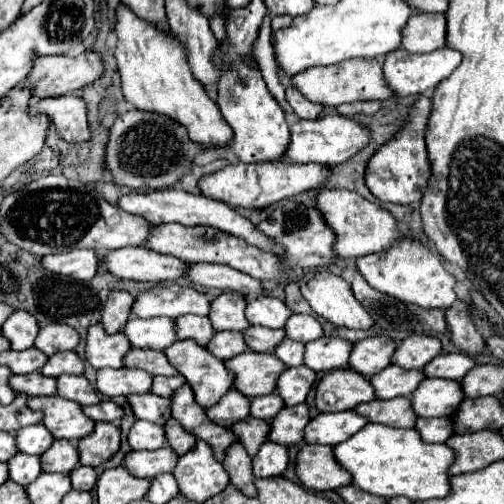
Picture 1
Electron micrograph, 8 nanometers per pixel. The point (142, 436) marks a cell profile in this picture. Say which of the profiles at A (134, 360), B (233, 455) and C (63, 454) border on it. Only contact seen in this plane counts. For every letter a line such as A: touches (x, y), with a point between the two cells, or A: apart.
A: apart
B: apart
C: apart

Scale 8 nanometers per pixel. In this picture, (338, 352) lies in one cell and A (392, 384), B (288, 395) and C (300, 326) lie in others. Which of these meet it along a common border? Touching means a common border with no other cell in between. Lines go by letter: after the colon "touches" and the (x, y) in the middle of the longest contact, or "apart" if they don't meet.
A: apart
B: touches (309, 368)
C: touches (314, 339)

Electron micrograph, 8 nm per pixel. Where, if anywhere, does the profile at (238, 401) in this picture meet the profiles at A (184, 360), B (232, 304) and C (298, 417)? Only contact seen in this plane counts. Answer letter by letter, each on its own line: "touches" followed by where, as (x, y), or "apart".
A: touches (219, 398)
B: apart
C: apart

